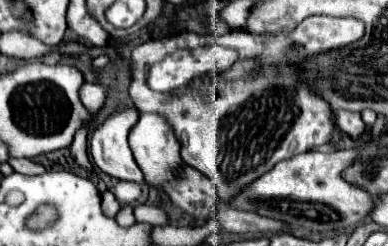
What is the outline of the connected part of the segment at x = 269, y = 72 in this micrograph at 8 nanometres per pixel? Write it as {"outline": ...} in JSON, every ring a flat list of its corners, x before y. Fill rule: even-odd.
{"outline":[[309,16,305,18,291,34,275,34,275,38,271,36,255,36,249,30,231,30,225,36,199,36,199,34,177,34,171,38,163,38,163,40,149,40,145,44,139,44,133,52,131,52,131,86,129,86,129,94,131,100,135,102,135,106,139,108,139,112,151,112,151,114,159,114,167,120,167,124,173,128,175,138,181,144,181,158,187,166,193,166,195,170,203,172,217,188,223,204,229,204,231,198,235,198,235,194,239,194,239,190,243,190,243,186,247,186,247,182,255,182,255,178,267,174,267,170,271,170,277,162,293,158,295,154,305,154,309,152,313,146,323,146,329,144,329,124,331,124,331,108,325,100,321,100,319,96,315,96,309,86,305,82,299,80,299,70,295,70,297,62,317,54,317,52,327,52,329,48,341,48,345,44,351,44,355,40,359,40,363,36,363,22,355,20,355,18,333,18,333,16],[205,44,221,44,221,46,233,46,239,52,239,58,249,58,249,60,259,60,259,70,257,76,249,78,249,80,217,80,215,88,217,88,217,98,211,100,207,96,209,86,205,82,197,82,193,86,185,86,179,88,177,92,169,92,169,94,159,94,153,92,147,86,147,74,149,68,163,60,165,54,171,54,177,48,197,48,197,46,205,46]]}

